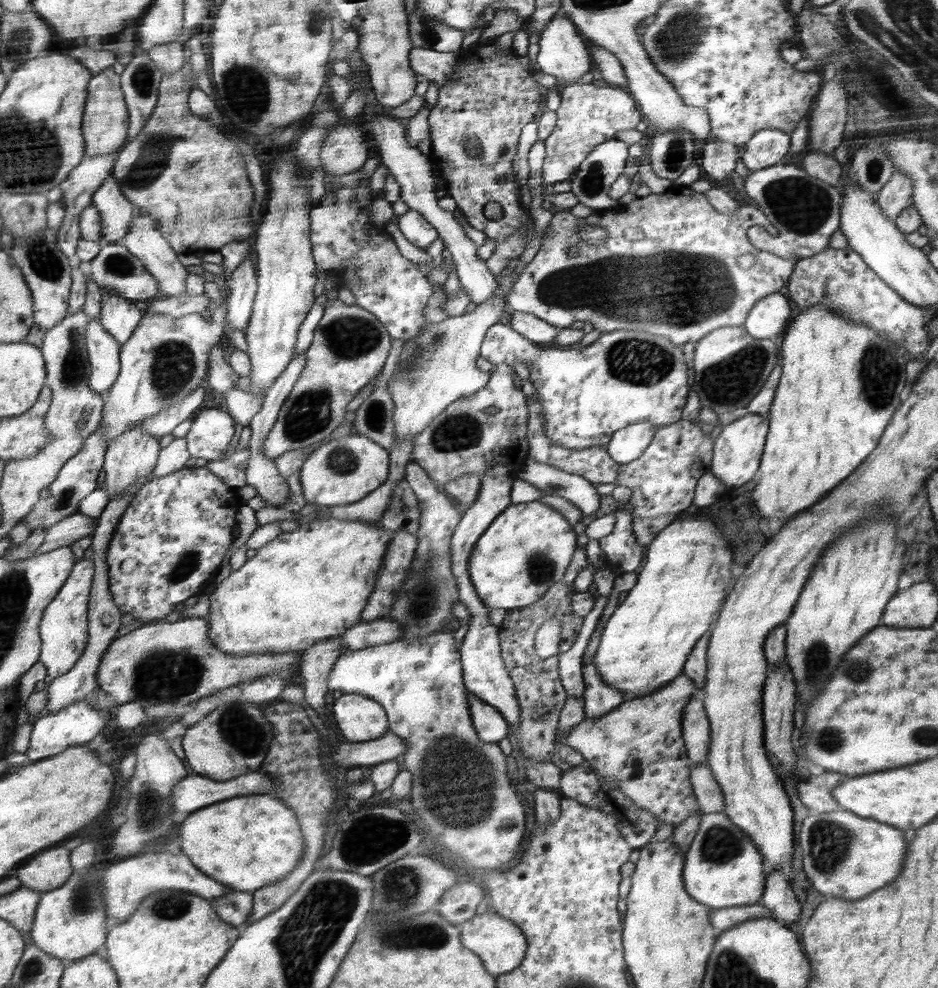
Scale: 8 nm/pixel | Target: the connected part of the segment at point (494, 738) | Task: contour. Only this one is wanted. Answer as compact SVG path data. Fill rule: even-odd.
M469 693L469 702L473 726L482 742L488 745L502 740L508 732L508 723L502 718L501 711L472 693Z

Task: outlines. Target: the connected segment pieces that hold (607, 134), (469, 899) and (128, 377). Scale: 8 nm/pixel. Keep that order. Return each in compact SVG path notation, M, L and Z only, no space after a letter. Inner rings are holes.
M572 83L560 88L560 106L557 108L557 128L553 130L550 137L544 142L546 145L546 156L542 168L543 186L554 185L556 182L562 182L571 179L580 168L582 161L589 156L599 145L612 141L620 130L630 130L637 128L636 124L642 120L638 112L638 103L636 99L623 87L612 88L612 85L596 86L592 83L578 84Z
M472 880L454 883L442 893L442 900L434 905L433 910L442 915L450 924L459 925L474 918L480 900L484 898L484 888Z
M194 313L182 318L174 318L170 314L145 314L141 325L134 336L123 345L122 349L122 372L114 388L106 395L107 404L105 407L104 429L108 435L108 444L112 445L114 439L120 435L134 429L134 427L144 424L148 418L184 401L194 390L205 384L206 376L210 374L210 353L212 347L222 343L225 321L216 318L215 322L210 322L208 315Z

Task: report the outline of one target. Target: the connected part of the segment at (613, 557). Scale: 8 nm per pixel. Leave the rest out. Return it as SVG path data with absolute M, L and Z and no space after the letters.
M623 508L617 509L613 514L616 522L612 532L600 538L598 543L606 556L604 566L621 576L622 572L634 572L640 566L644 546L639 544L637 535L634 534L633 516Z

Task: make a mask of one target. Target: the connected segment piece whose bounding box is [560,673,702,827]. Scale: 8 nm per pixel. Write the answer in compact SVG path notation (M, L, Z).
M682 673L676 680L658 689L656 693L623 702L602 718L594 718L594 720L585 718L560 738L560 744L566 744L580 752L584 757L583 766L604 776L610 784L618 786L620 792L630 802L634 802L636 808L654 814L658 824L672 824L676 827L692 814L702 813L689 780L691 764L684 739L685 706L697 696L699 696L698 686L693 679Z

